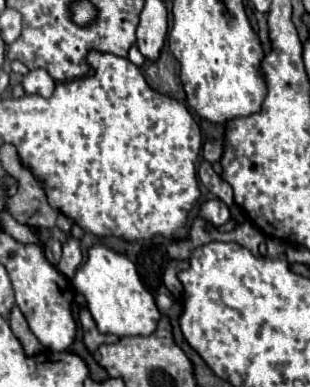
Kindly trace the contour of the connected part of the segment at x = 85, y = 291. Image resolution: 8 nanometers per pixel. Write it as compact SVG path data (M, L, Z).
M94 245L88 251L86 265L76 271L72 285L86 297L86 305L100 333L112 333L118 337L150 335L160 321L160 311L154 303L154 297L142 285L134 263L112 249Z

